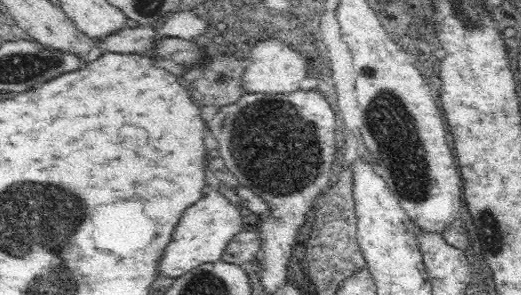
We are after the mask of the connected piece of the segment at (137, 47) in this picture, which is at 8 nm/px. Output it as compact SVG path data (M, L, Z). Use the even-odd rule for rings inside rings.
M150 26L135 27L135 29L126 27L97 40L97 45L105 49L105 52L119 49L119 53L143 53L153 45L153 41L158 37L160 33L151 29Z

